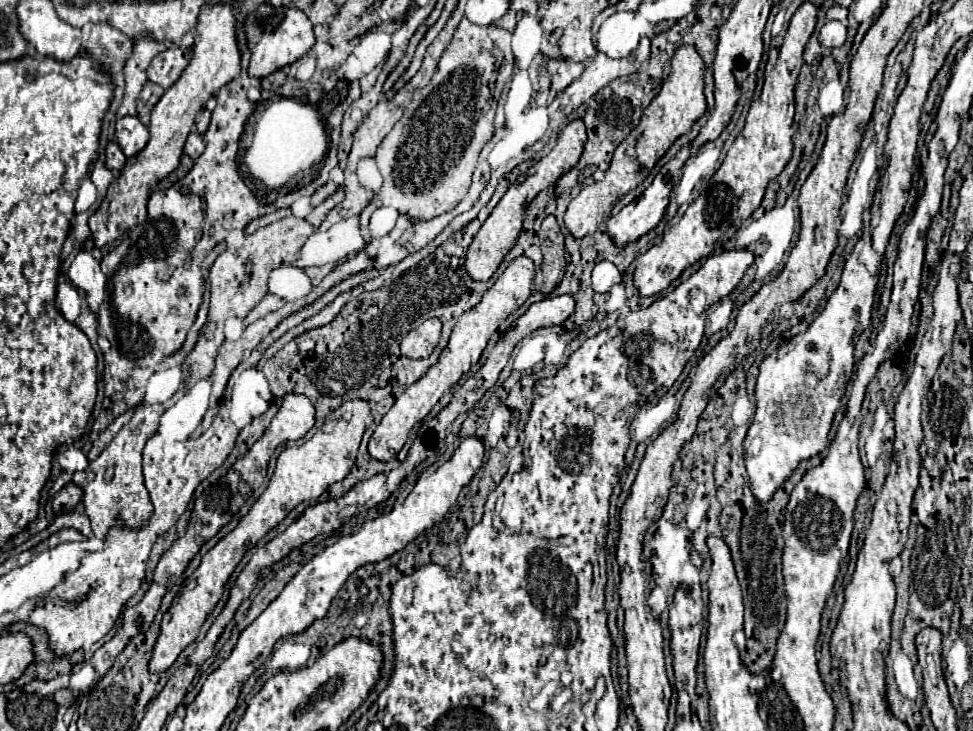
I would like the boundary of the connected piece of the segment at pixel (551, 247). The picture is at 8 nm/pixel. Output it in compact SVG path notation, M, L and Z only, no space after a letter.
M548 215L542 221L542 235L540 247L544 253L544 261L534 277L534 289L548 295L552 293L566 273L566 259L564 259L564 235L556 223L554 215Z

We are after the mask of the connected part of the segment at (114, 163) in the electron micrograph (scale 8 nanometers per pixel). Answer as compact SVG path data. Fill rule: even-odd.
M110 143L108 149L106 149L106 165L108 165L108 169L120 171L124 167L124 161L126 161L126 157L124 157L120 145L118 143Z

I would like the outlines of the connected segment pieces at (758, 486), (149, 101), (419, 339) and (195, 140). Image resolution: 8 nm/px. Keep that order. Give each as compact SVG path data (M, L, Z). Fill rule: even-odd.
M864 239L856 243L852 255L846 259L842 281L814 323L760 363L756 413L744 439L748 481L760 505L772 499L800 461L818 455L828 445L832 419L854 369L854 343L860 327L870 325L878 285L878 277L858 261L862 247Z
M148 81L148 83L144 85L144 89L140 91L136 103L138 103L138 119L140 119L144 125L150 123L150 111L152 111L152 107L160 101L162 95L164 95L164 89L162 89L158 83L152 83L152 81Z
M434 317L434 319L424 321L420 327L412 329L410 333L406 333L400 341L402 355L406 355L408 359L428 357L434 351L434 347L438 345L440 329L442 329L442 323L440 323L440 319Z
M192 131L192 133L188 135L186 145L184 145L184 153L186 153L188 157L192 157L192 159L200 157L200 155L204 153L204 139L202 139L202 135L198 135L196 131Z

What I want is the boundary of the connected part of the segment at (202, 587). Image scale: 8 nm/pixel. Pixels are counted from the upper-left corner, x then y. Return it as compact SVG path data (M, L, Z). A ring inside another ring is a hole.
M352 399L352 401L346 401L342 407L338 407L336 411L332 411L330 415L332 415L332 433L318 429L314 433L314 437L310 441L306 441L304 445L284 449L276 461L276 469L270 477L266 491L252 505L248 515L242 517L240 523L236 525L236 529L230 531L226 537L222 537L202 557L200 567L190 575L184 589L180 591L180 597L174 601L174 605L162 617L160 635L154 643L148 671L152 671L152 673L166 671L176 661L176 657L184 651L184 647L190 645L198 637L202 623L206 621L208 613L214 609L214 605L222 597L222 591L224 591L228 577L232 575L234 567L240 563L240 559L244 557L244 553L250 547L254 547L270 529L274 529L298 503L318 499L332 483L342 481L350 473L350 467L356 461L358 445L360 445L364 429L366 429L364 421L370 415L370 405L364 399Z

